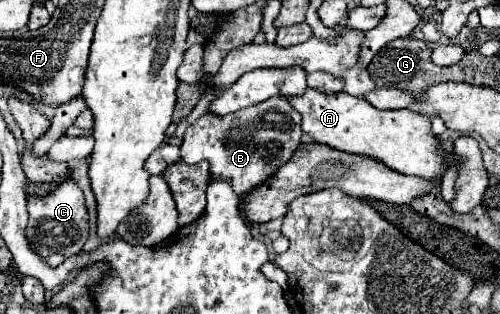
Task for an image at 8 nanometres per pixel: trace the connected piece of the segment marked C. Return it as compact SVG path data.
M64 180L62 186L52 190L46 198L30 198L28 202L28 238L36 254L48 258L52 254L74 256L82 252L88 240L88 212L84 206L84 194L72 180Z

